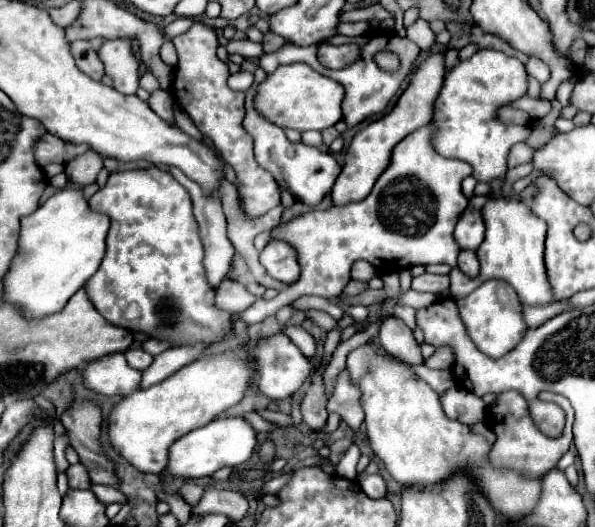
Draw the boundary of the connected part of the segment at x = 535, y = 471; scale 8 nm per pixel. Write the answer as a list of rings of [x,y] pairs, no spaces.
[[[506,391],[506,393],[500,393],[498,399],[490,405],[490,413],[494,415],[494,433],[498,435],[498,441],[492,445],[492,451],[490,451],[490,461],[494,467],[510,467],[510,469],[516,469],[520,471],[522,475],[544,475],[548,473],[556,461],[570,449],[572,445],[572,423],[574,423],[574,411],[572,411],[572,405],[568,403],[566,397],[560,397],[556,393],[540,393],[538,395],[540,401],[552,401],[552,403],[558,403],[564,413],[566,413],[566,427],[564,427],[564,433],[556,439],[552,437],[546,437],[532,421],[530,413],[528,413],[528,401],[516,393],[516,391]]]

